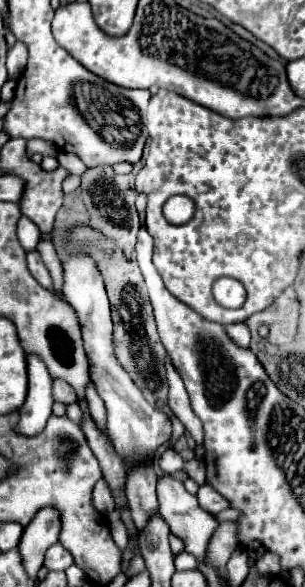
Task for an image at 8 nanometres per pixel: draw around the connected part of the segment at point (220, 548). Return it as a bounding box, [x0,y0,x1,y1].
[206,523,236,571]

